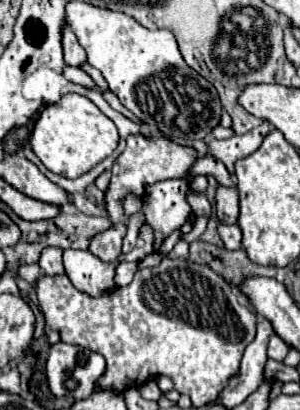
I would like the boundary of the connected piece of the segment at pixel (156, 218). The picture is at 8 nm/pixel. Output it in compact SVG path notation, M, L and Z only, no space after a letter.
M167 179L151 185L149 197L145 197L143 203L143 213L147 223L155 231L155 243L153 249L159 251L165 237L181 229L185 219L191 213L191 207L185 207L185 189L187 181L185 179Z

